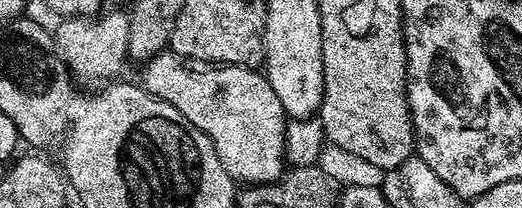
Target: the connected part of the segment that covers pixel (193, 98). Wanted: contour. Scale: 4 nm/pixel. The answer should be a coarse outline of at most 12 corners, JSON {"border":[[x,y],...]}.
{"border":[[171,51],[144,90],[207,135],[233,181],[284,176],[286,114],[263,72]]}

